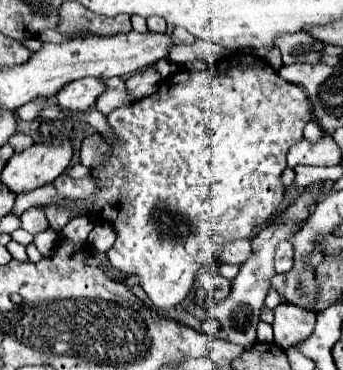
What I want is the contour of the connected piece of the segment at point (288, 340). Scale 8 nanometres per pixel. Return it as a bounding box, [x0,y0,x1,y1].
[274,303,316,348]

